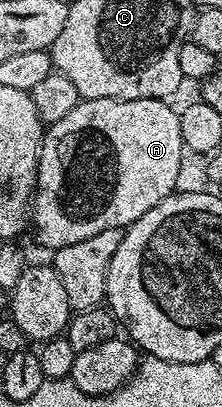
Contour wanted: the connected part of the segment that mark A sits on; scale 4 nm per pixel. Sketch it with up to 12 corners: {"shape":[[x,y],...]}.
{"shape":[[85,99],[39,150],[48,252],[176,190],[162,99]]}

